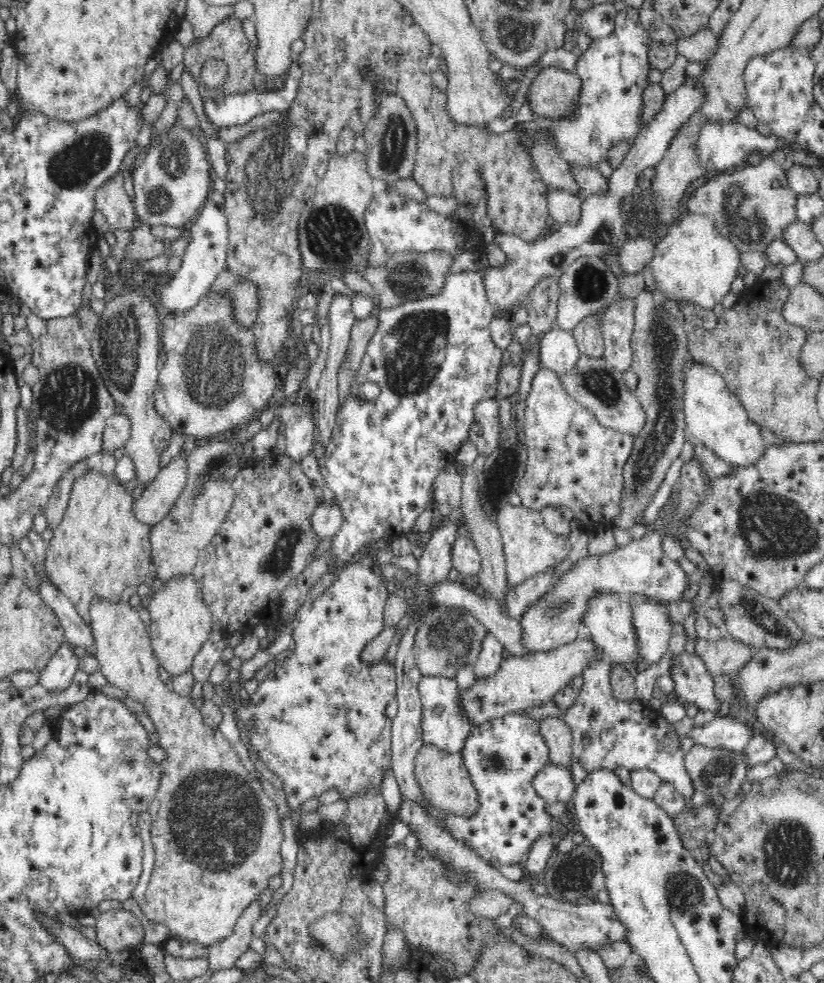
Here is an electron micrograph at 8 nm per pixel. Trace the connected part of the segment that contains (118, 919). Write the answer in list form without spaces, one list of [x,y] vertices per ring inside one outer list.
[[[111,910],[96,917],[96,944],[106,952],[132,950],[142,940],[141,922],[124,910]]]

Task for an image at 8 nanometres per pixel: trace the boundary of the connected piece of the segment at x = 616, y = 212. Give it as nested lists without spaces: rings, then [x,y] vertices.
[[[677,54],[674,64],[662,71],[660,85],[665,95],[662,108],[633,138],[622,162],[613,168],[612,174],[608,176],[605,191],[588,193],[588,196],[581,201],[577,223],[558,224],[532,242],[510,233],[495,234],[494,244],[500,246],[509,259],[506,265],[489,267],[483,277],[486,295],[490,298],[491,307],[496,308],[496,314],[507,315],[512,306],[522,306],[528,293],[542,278],[559,278],[570,264],[574,264],[582,256],[604,258],[612,247],[618,244],[625,224],[622,206],[637,185],[640,172],[662,160],[672,137],[682,128],[686,118],[701,105],[703,97],[701,90],[693,86],[694,77],[685,76],[688,61],[685,56]]]

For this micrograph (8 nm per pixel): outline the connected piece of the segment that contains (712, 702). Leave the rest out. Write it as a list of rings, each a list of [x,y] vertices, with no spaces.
[[[684,651],[671,658],[669,673],[674,682],[673,697],[688,700],[700,710],[712,712],[714,716],[722,714],[720,700],[714,692],[714,679],[695,653]]]

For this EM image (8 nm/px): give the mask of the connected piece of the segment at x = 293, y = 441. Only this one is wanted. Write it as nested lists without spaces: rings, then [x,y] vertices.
[[[280,404],[276,408],[282,408],[282,420],[286,424],[285,443],[286,457],[292,462],[301,463],[302,460],[315,449],[314,436],[312,430],[312,420],[306,408],[290,406],[290,404]]]

